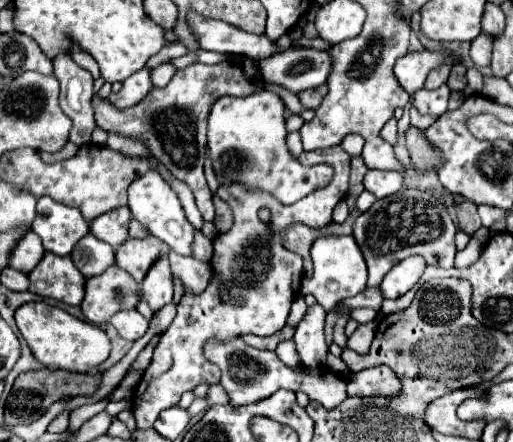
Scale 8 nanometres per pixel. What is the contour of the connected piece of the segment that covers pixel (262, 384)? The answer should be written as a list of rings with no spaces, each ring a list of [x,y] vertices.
[[[206,343],[204,345],[204,357],[218,365],[222,371],[220,385],[228,393],[228,405],[240,407],[248,403],[256,403],[262,399],[268,399],[278,389],[290,389],[290,391],[302,391],[310,397],[310,401],[318,401],[326,409],[334,409],[338,403],[346,399],[346,379],[332,373],[328,367],[324,369],[310,369],[310,367],[286,367],[274,351],[260,351],[252,349],[246,343]]]

